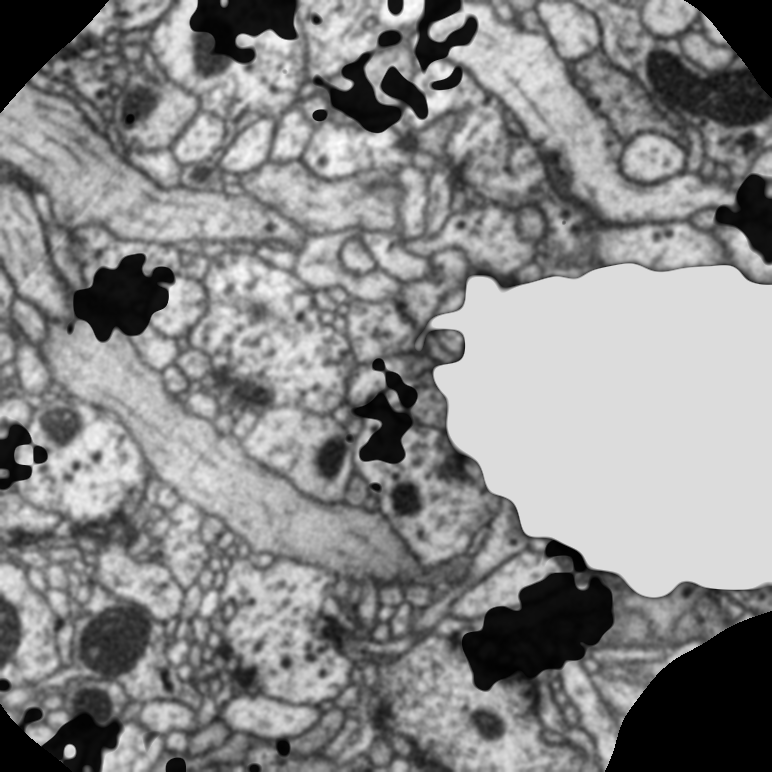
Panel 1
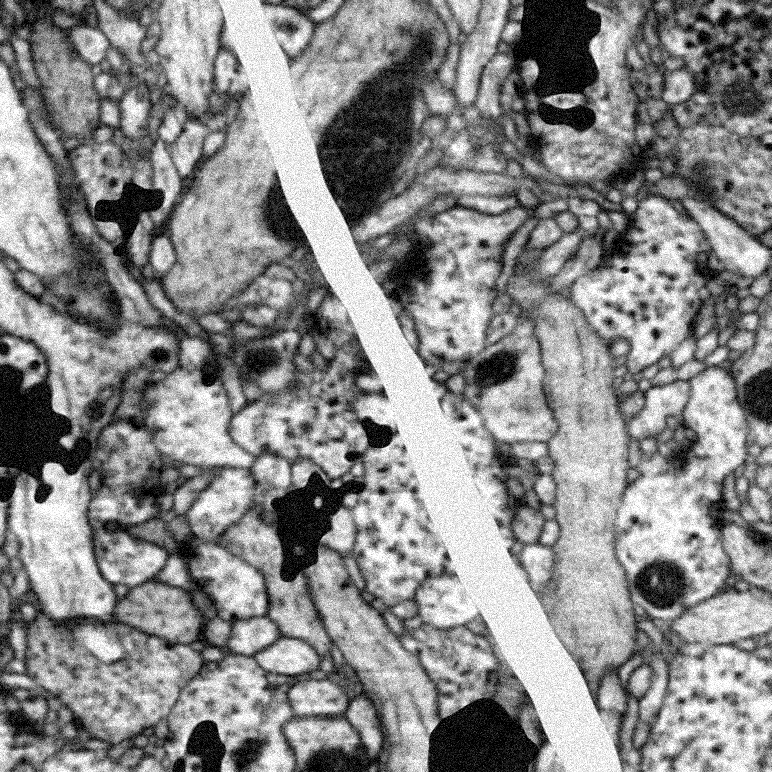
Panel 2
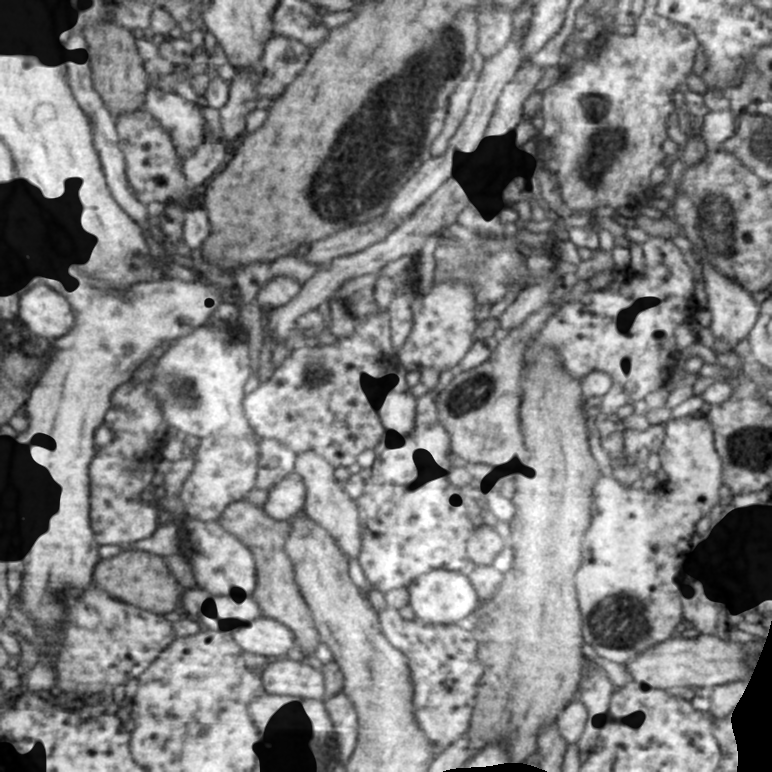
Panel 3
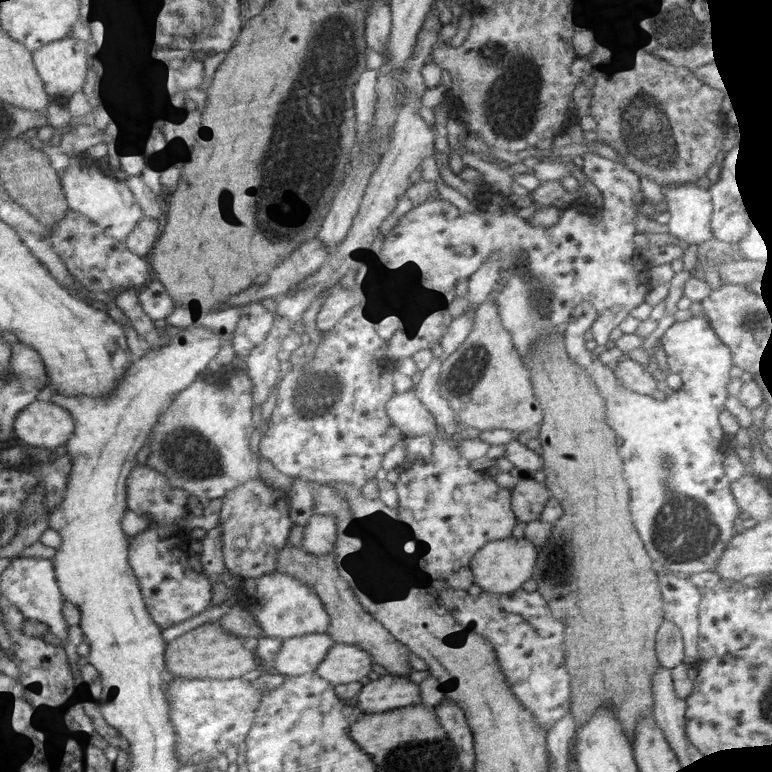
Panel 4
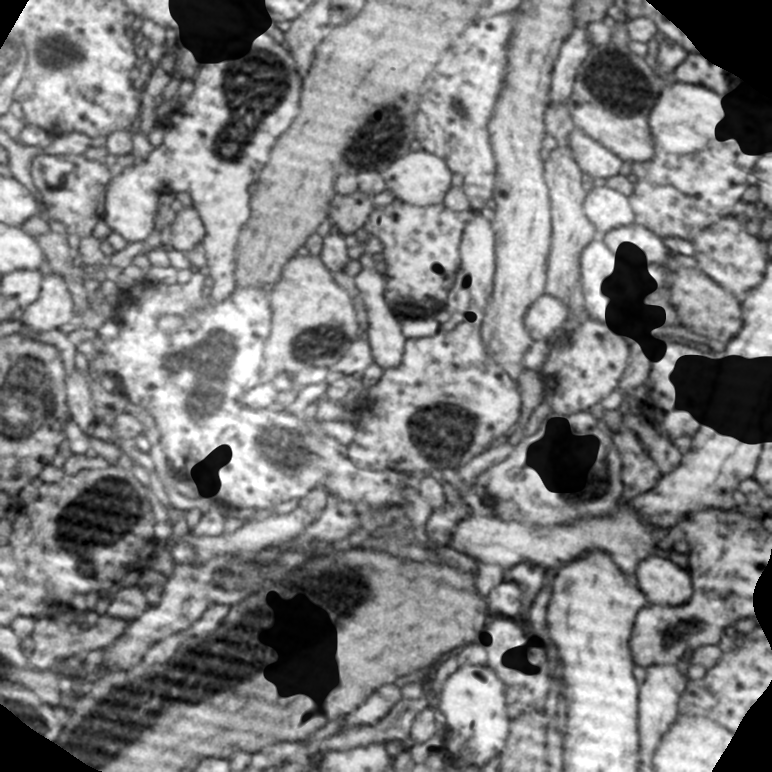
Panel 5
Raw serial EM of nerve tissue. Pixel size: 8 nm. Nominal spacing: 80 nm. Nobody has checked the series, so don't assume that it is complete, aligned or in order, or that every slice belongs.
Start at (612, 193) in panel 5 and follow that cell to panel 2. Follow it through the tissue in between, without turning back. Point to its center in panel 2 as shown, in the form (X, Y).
(289, 656)

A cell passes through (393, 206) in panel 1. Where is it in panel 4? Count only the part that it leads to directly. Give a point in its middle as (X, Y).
(350, 622)

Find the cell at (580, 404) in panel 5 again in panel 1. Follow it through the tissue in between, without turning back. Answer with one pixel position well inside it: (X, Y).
(412, 209)

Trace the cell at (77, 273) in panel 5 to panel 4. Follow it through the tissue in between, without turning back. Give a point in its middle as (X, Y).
(740, 272)

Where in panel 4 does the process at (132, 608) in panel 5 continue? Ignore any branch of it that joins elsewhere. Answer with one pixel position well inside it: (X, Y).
(512, 82)

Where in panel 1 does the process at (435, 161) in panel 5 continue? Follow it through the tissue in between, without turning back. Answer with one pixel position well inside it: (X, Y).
(178, 302)

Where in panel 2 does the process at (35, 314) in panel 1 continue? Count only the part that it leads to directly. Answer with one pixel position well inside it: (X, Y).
(611, 696)

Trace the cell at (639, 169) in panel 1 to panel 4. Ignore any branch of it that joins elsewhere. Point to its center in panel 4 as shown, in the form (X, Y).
(44, 424)

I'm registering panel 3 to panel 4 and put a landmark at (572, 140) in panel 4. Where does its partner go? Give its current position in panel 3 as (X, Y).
(642, 213)

